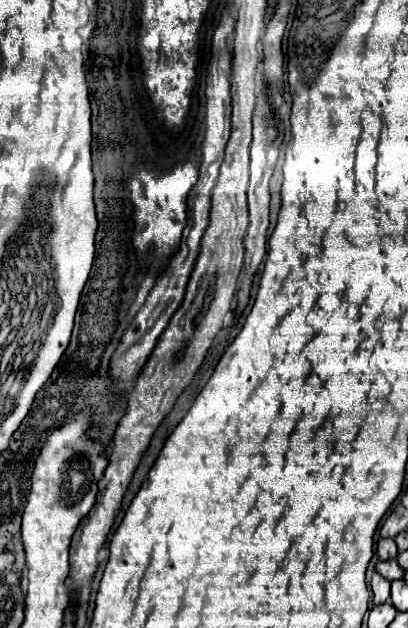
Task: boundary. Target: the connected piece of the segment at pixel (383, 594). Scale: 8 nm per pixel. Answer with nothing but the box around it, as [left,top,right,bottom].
[370,573,390,605]

